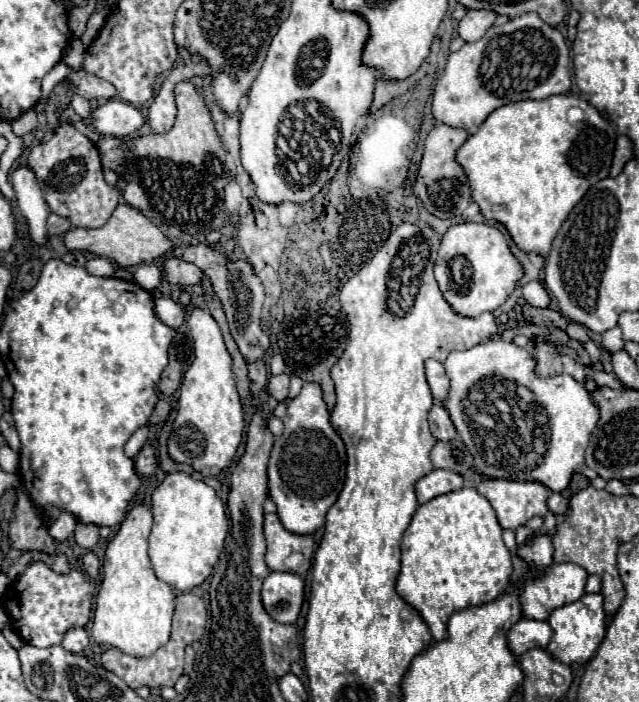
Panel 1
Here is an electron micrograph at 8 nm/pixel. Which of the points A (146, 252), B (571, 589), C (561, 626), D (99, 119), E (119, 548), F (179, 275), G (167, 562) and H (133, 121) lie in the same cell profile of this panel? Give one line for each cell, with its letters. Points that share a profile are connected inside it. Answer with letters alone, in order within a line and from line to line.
A
B
C
D H
E
F
G

